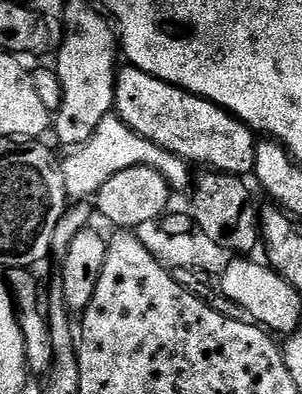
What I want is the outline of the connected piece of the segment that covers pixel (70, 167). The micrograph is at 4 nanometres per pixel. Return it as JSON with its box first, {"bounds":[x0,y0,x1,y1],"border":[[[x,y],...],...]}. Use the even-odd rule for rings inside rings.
{"bounds":[61,113,192,201],"border":[[[114,113],[104,117],[104,120],[97,126],[96,133],[81,149],[67,155],[70,156],[64,159],[61,169],[64,173],[67,196],[74,201],[89,200],[91,197],[97,196],[104,181],[108,181],[108,177],[116,177],[116,173],[120,173],[120,169],[128,169],[141,163],[159,168],[171,188],[178,189],[178,187],[186,186],[189,188],[192,183],[191,168],[179,159],[178,155],[170,153],[162,146],[156,145],[155,142],[148,141],[147,138],[140,137]]]}

